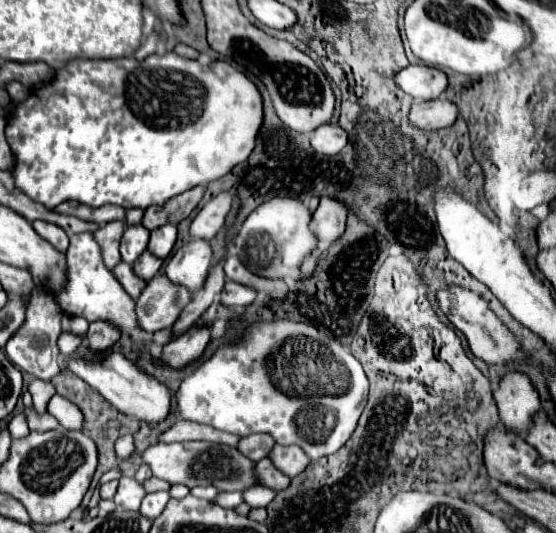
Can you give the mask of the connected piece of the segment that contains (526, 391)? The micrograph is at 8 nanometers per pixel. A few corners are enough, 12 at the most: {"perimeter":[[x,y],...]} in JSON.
{"perimeter":[[525,373],[493,389],[505,429],[525,435],[539,395]]}

